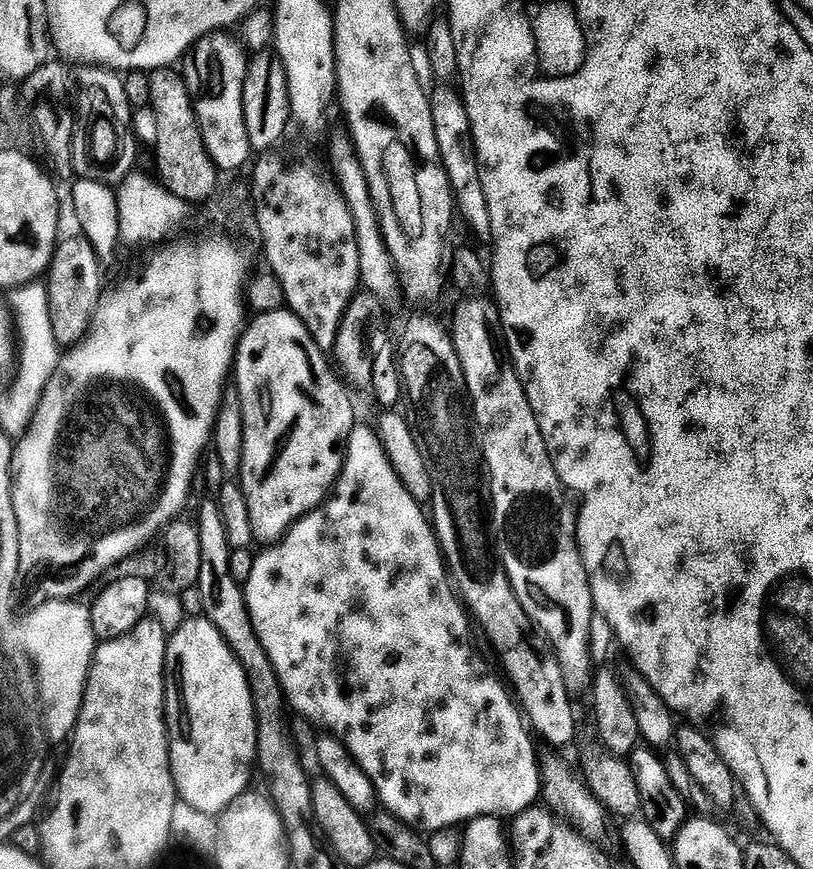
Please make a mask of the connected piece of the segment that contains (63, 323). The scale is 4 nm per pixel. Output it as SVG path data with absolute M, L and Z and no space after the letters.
M70 202L60 210L56 248L46 274L48 291L48 313L51 329L54 330L56 343L59 347L69 348L82 340L88 332L93 311L97 308L104 293L102 286L102 267L93 244L84 236L84 228L78 220L78 214Z

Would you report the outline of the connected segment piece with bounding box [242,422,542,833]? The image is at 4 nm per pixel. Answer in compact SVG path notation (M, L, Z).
M364 422L357 423L348 436L344 469L340 471L334 491L316 511L297 520L283 540L255 557L250 578L242 587L254 630L262 646L266 646L266 654L270 654L270 662L274 662L274 670L282 682L287 707L324 728L320 730L335 736L348 748L358 766L372 780L379 803L383 807L385 804L391 815L417 830L428 828L427 831L433 833L443 828L456 828L475 816L514 818L541 799L542 789L538 750L532 746L533 737L521 709L507 687L504 689L494 677L479 672L472 661L472 644L468 641L469 613L457 593L452 593L453 585L448 585L450 574L439 541L425 509L423 512L420 508L423 508L421 501L409 494L400 475L392 469L377 429L367 428Z

